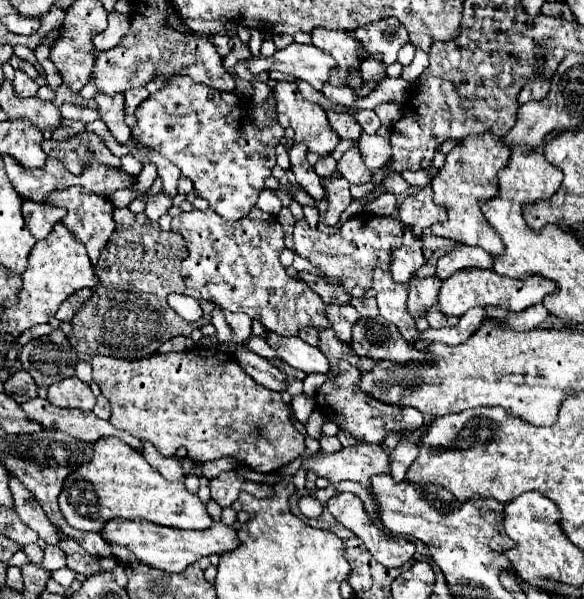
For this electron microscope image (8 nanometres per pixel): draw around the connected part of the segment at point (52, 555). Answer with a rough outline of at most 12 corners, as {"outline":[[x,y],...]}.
{"outline":[[48,545],[40,565],[48,571],[66,565],[66,555],[58,545]]}

